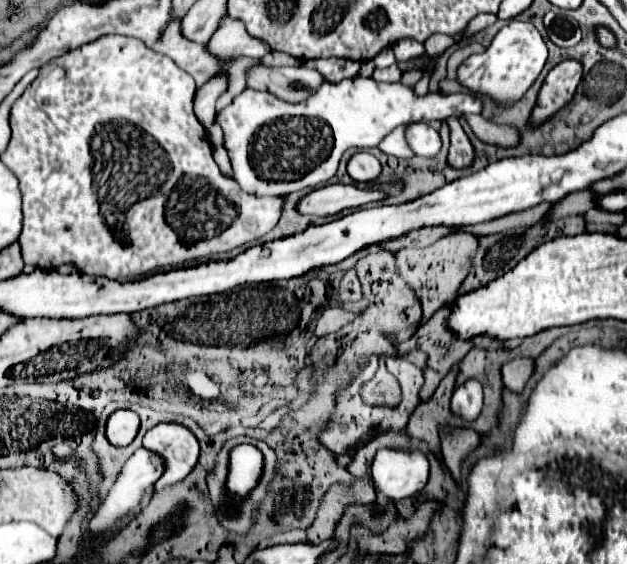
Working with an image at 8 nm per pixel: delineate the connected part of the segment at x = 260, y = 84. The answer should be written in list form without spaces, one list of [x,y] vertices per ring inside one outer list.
[[[258,66],[248,72],[248,86],[266,90],[286,102],[308,100],[320,86],[324,78],[316,70],[304,66],[294,68],[266,68]]]

